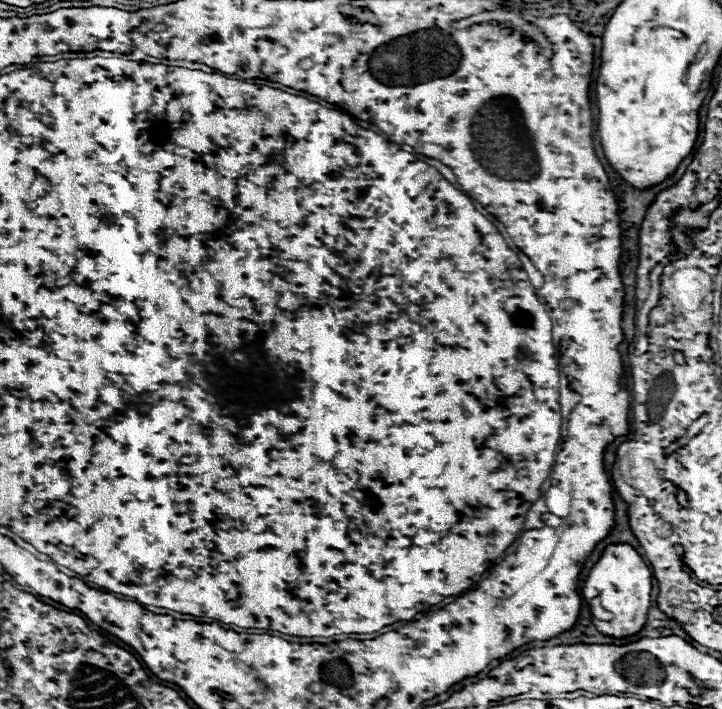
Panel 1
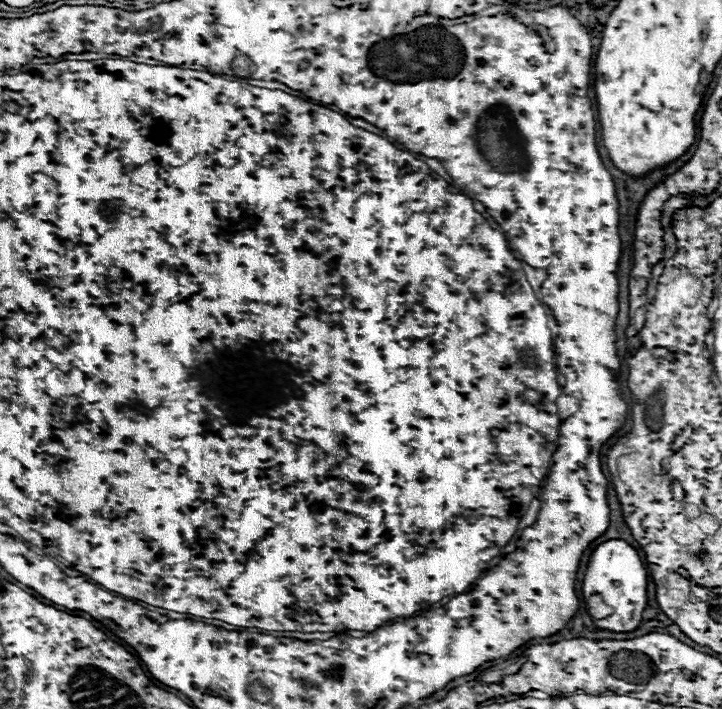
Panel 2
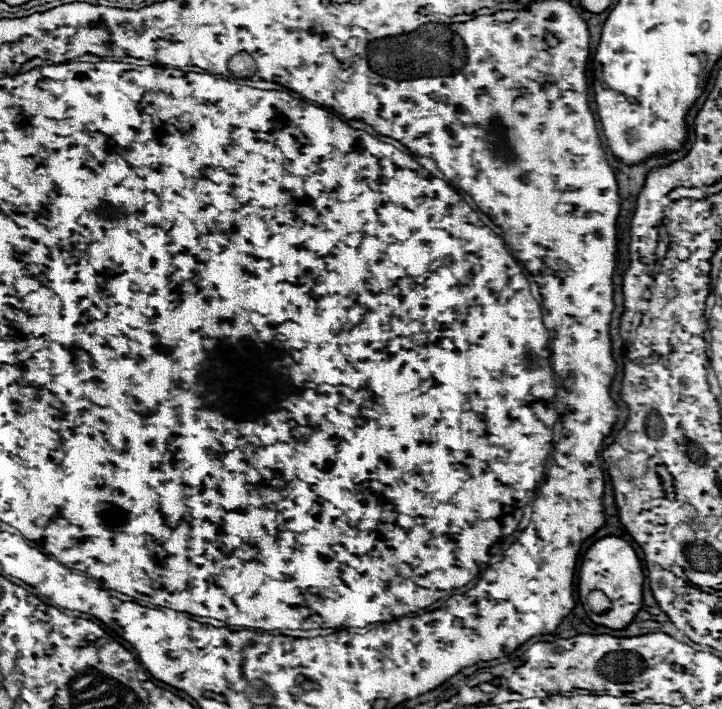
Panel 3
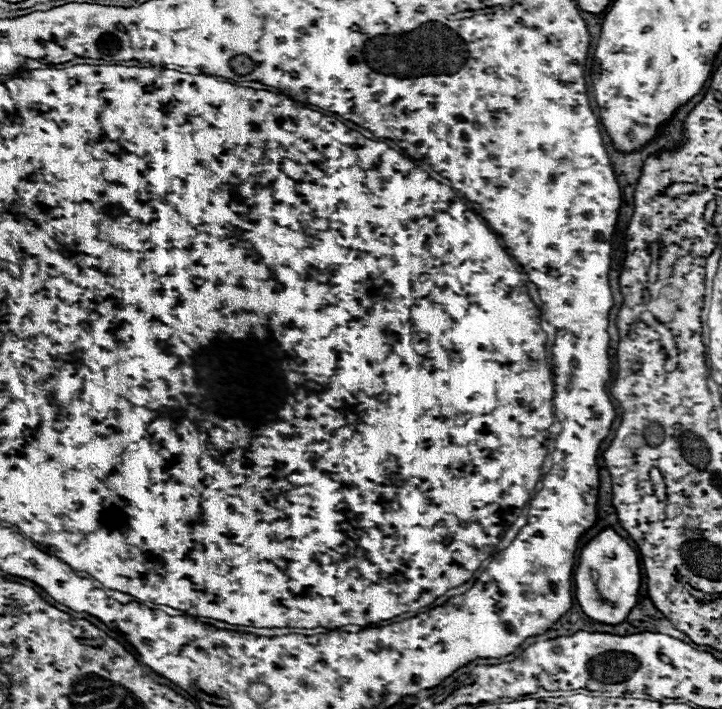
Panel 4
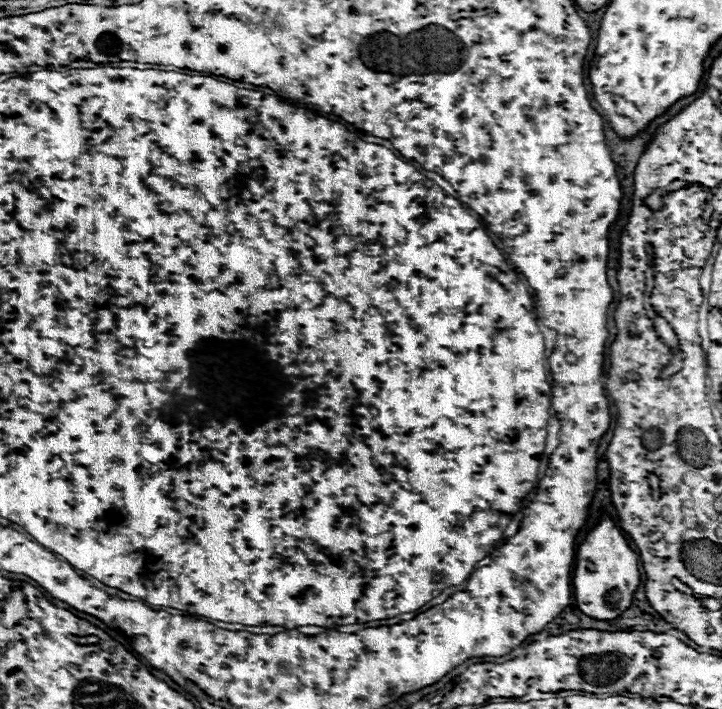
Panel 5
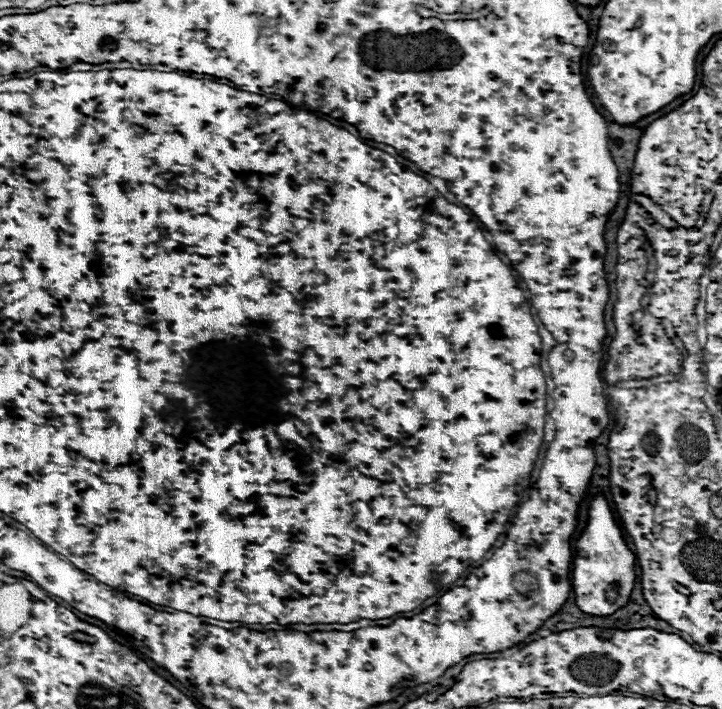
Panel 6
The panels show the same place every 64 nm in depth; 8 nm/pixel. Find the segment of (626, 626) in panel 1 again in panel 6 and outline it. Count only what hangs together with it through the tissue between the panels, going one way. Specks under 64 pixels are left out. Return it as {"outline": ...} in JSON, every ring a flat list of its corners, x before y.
{"outline":[[596,496,590,504,590,520,576,542,572,568,572,590,576,604,590,616,610,616,630,602,636,584,636,554,628,548,622,530,618,528,612,510,604,496]]}

